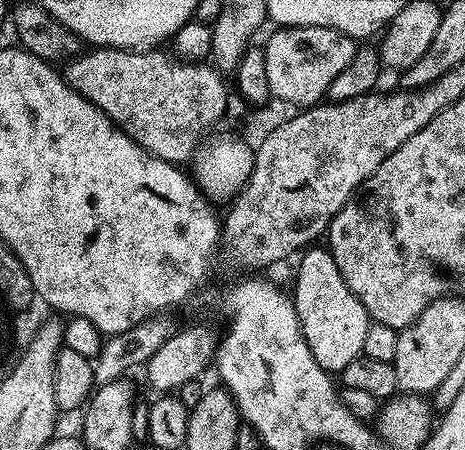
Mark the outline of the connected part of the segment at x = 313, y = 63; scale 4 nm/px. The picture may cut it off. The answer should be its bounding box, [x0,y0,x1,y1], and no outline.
[263,27,358,107]

